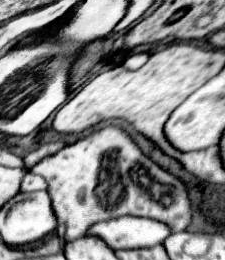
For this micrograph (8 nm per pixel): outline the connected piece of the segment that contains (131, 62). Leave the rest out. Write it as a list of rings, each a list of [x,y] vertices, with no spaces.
[[[139,52],[139,54],[129,54],[125,60],[123,60],[123,68],[127,68],[127,70],[137,70],[137,68],[141,68],[145,62],[147,62],[147,54],[143,54],[143,52]]]

